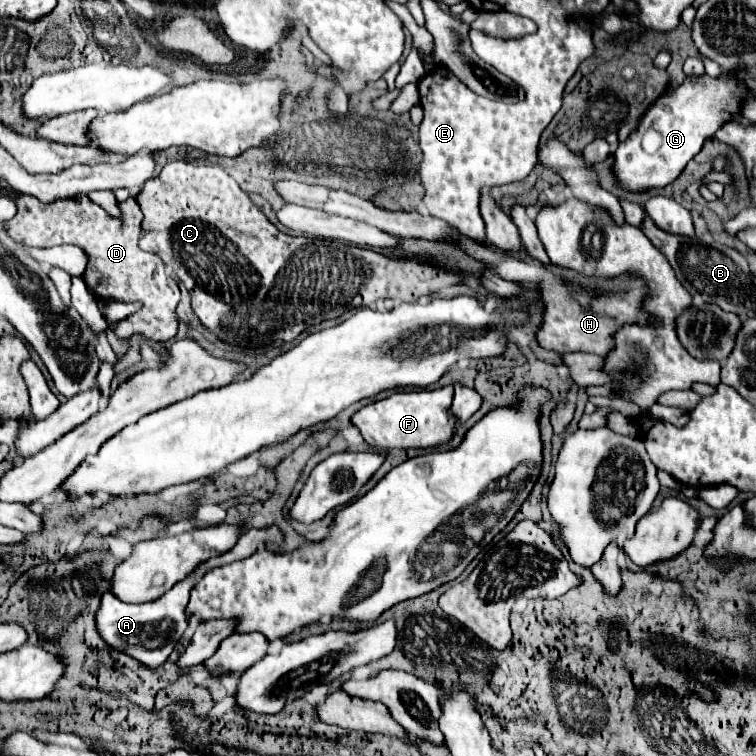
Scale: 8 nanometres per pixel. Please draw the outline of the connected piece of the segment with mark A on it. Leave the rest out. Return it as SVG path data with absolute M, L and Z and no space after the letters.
M271 527L265 531L259 529L249 529L241 535L241 539L237 541L237 545L229 551L223 553L223 557L215 557L209 559L207 563L203 563L197 571L193 571L185 581L177 583L171 591L167 591L165 595L161 595L159 599L151 601L151 603L141 603L141 605L131 605L131 603L121 603L119 599L115 599L111 593L103 593L101 597L101 605L95 613L95 627L99 637L103 637L103 641L107 641L107 645L111 649L119 649L121 653L127 653L129 657L135 657L135 661L139 661L141 665L147 665L149 669L155 669L159 665L163 665L169 657L169 653L173 651L173 647L177 645L177 641L181 639L183 631L187 629L187 617L185 617L185 607L189 603L189 591L195 585L197 577L203 577L203 573L211 567L217 565L225 565L231 563L235 559L245 559L251 553L255 553L257 545L263 541L277 541L281 543L281 533Z

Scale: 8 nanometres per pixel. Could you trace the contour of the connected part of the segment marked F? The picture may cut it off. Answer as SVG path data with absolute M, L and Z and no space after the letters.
M453 385L441 389L423 389L423 391L399 391L383 401L375 401L359 409L351 421L361 431L363 439L377 449L429 449L439 447L457 431L457 417L451 413Z

